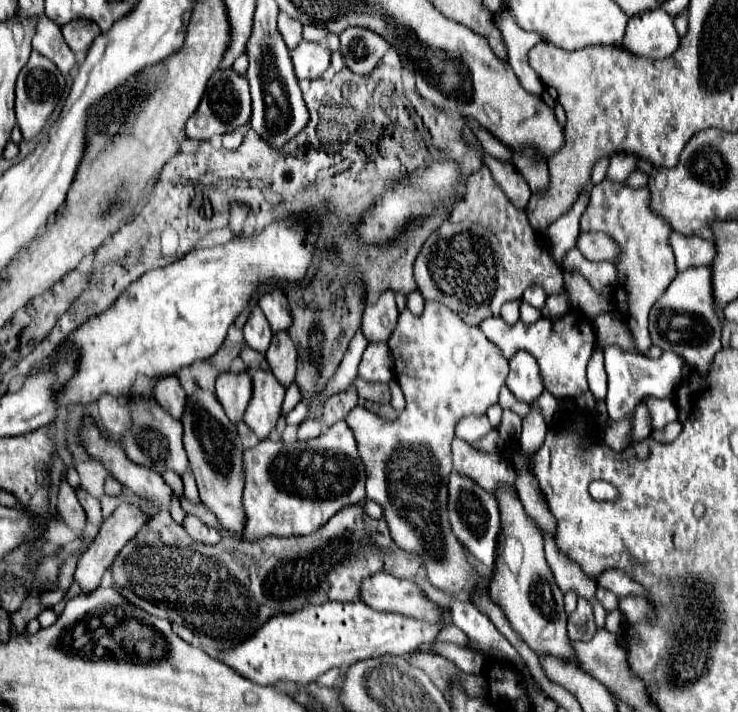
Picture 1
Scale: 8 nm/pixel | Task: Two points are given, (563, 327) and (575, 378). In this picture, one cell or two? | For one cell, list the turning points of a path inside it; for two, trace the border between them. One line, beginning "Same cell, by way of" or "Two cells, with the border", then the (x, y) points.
Same cell, by way of (572, 348), (570, 371)

